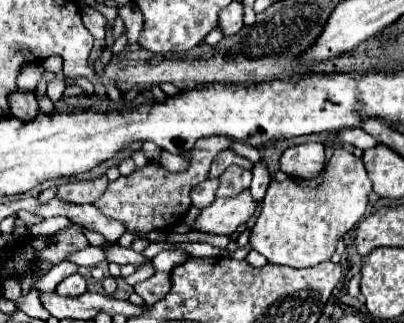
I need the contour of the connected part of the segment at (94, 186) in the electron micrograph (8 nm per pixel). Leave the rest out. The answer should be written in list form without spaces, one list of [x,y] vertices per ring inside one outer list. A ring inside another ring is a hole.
[[[99,177],[99,179],[91,179],[91,181],[79,181],[79,183],[67,183],[61,185],[57,190],[57,197],[65,203],[75,203],[75,205],[83,205],[83,203],[95,203],[103,191],[107,189],[107,177]]]

